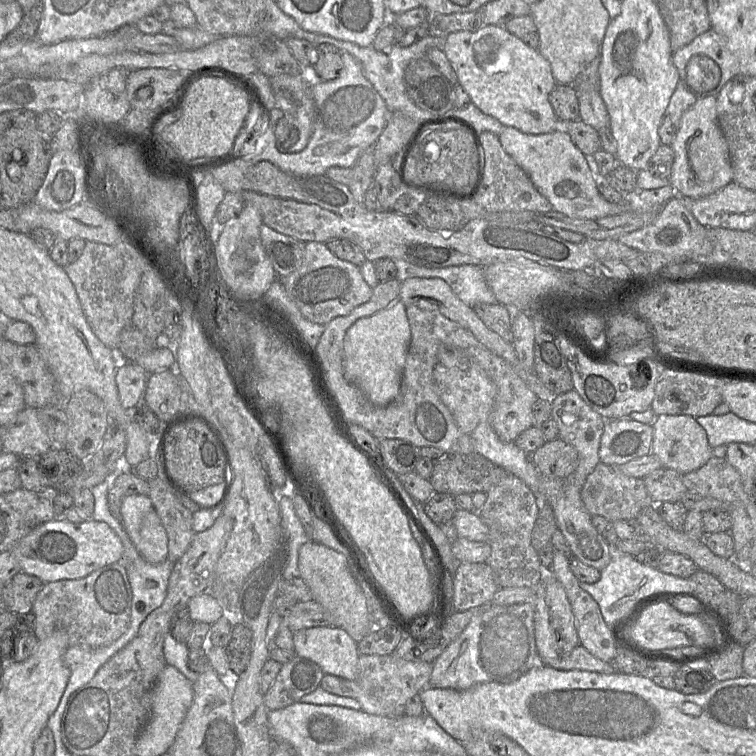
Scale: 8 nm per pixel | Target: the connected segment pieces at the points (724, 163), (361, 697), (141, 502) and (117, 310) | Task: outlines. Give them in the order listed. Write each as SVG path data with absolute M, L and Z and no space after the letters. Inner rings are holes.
M715 96L697 98L694 105L683 113L670 146L674 151L674 162L669 182L676 195L700 199L733 181L728 145L718 124Z
M359 655L357 668L358 675L353 680L324 674L319 687L331 694L357 700L366 713L400 717L405 714L407 701L428 688L433 663L402 660L392 655Z
M146 495L123 498L121 523L140 556L157 564L168 556L168 537L151 499Z
M86 241L84 251L76 261L64 267L92 331L112 350L117 350L122 330L131 324L134 293L146 269L144 258L129 243L106 245L91 241Z

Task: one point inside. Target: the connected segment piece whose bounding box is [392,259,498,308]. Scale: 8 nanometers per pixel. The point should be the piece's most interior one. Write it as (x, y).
(467, 282)

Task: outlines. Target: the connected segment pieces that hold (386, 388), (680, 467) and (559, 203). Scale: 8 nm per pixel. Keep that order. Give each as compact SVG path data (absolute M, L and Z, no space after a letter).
M397 300L371 316L355 321L343 341L344 377L376 406L390 404L399 394L411 331L405 304Z
M659 415L652 426L654 431L651 453L659 458L663 468L672 469L685 475L699 469L713 457L706 431L694 417Z
M505 126L498 138L505 152L528 174L535 188L550 202L553 211L588 219L623 212L623 199L620 203L611 203L600 195L584 154L562 127L550 133L532 135Z

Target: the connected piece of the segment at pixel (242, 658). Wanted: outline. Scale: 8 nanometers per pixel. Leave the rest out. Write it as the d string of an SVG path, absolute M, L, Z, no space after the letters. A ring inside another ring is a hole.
M243 624L232 627L231 638L224 648L229 669L238 677L247 668L252 650L252 632Z

